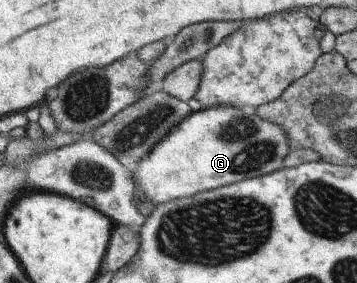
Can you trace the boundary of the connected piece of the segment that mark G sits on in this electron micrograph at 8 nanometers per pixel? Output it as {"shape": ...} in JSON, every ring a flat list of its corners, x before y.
{"shape":[[209,107,208,109,201,108,199,111,195,111,191,113,180,125,177,125,157,146,154,146,154,149,140,163,138,163,137,166,132,167,132,169,134,170,133,178,134,178,134,183,137,183,137,185,139,185,139,187,142,189,144,193,143,198,140,198,140,199,144,200,144,198,147,197,149,198,149,200,153,201,153,203,157,205,159,203,169,202,170,200,173,200,173,199,181,199,184,196,197,195,198,192,213,190,213,189,219,188,219,186,222,187,222,186,232,185,232,184,235,184,236,182,239,182,245,179,252,179,258,176,268,175,268,174,271,174,272,172,278,171,279,169,283,169,284,160,289,156,291,149,293,148,292,148,292,144,290,143,290,136,288,135,288,132,286,131,286,129,284,129,282,125,280,124,275,124,274,122,264,119,262,116,259,116,257,112,254,114,247,114,245,110,241,110,239,109,239,107,213,107,213,108]]}

